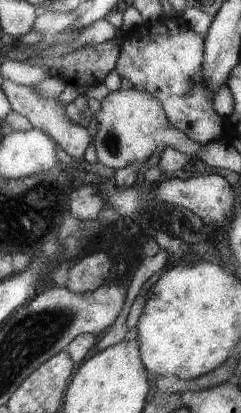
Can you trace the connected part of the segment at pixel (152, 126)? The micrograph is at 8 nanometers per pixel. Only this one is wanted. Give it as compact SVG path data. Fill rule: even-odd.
M130 88L106 94L102 100L102 108L94 116L98 122L94 136L94 152L98 162L104 164L106 168L118 170L132 162L144 162L144 160L154 164L154 160L162 156L166 148L174 148L184 156L194 156L200 150L200 146L204 146L196 144L182 130L174 128L168 122L160 100L144 90Z

